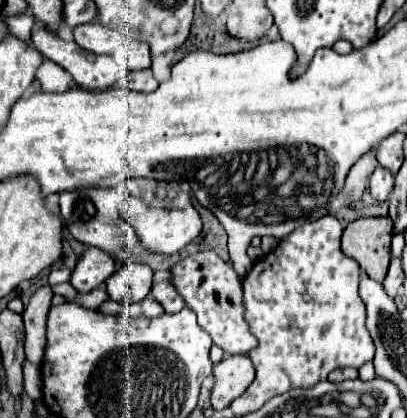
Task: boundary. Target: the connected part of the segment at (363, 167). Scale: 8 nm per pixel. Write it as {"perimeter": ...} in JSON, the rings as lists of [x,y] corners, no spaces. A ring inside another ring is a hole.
{"perimeter":[[[370,151],[364,157],[360,157],[360,161],[352,167],[352,171],[348,173],[348,179],[346,179],[346,187],[344,187],[348,203],[352,203],[352,201],[356,201],[356,199],[362,197],[362,191],[364,191],[364,187],[368,183],[368,177],[374,171],[376,165],[378,163],[374,159],[374,153]]]}

